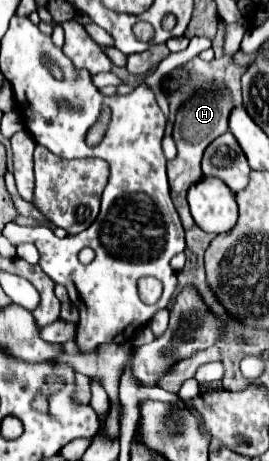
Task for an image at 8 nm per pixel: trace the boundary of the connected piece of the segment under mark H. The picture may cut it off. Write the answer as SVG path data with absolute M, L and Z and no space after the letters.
M217 86L215 90L197 90L179 110L177 110L177 118L173 124L173 138L177 144L177 156L167 164L167 174L169 174L169 186L171 186L171 198L173 204L181 216L183 228L191 228L195 222L191 218L189 212L189 204L187 204L187 190L191 184L199 182L203 178L201 174L201 156L205 152L205 148L209 146L209 142L213 142L217 136L227 132L227 120L233 108L233 100L231 100L231 92L225 86Z

